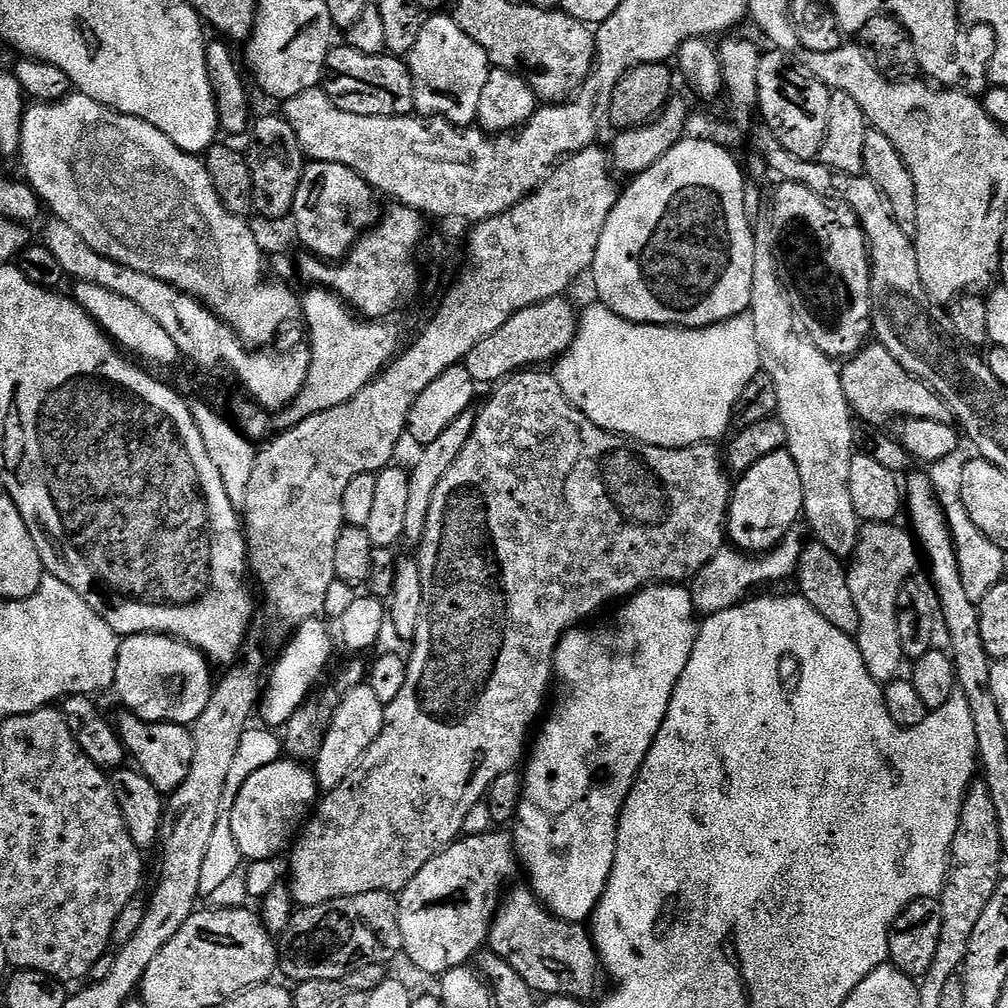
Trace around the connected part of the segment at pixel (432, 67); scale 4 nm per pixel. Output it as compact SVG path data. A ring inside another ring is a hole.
M451 15L427 17L421 23L406 63L412 75L416 112L421 117L449 120L457 126L477 123L478 102L482 102L482 86L486 86L490 65L486 52L462 32Z

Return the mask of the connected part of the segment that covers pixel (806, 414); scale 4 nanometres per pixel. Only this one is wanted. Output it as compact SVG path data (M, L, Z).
M767 227L755 229L756 245L754 246L754 280L750 290L752 307L750 315L754 322L754 338L758 342L760 367L772 382L772 390L776 398L778 419L786 430L786 450L794 458L798 466L798 478L802 478L802 494L804 495L803 519L808 519L812 527L815 543L826 546L826 550L841 558L851 557L856 549L856 537L860 528L854 502L850 502L850 462L854 455L852 449L852 420L854 413L848 406L840 382L840 368L833 357L826 355L807 335L798 331L798 321L794 314L794 306L788 297L783 282L776 273L776 254L772 233Z

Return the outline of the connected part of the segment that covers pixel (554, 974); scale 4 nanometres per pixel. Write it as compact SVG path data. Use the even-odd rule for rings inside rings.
M523 887L503 893L493 915L492 924L488 927L487 947L494 954L498 954L502 962L507 962L522 978L522 982L532 988L533 993L544 998L571 996L574 1000L587 1002L596 992L596 979L602 976L602 965L596 945L592 943L591 931L583 923L558 918L540 903L531 887Z

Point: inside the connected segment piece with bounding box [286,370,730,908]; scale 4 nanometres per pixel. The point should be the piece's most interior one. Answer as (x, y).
(544, 518)

